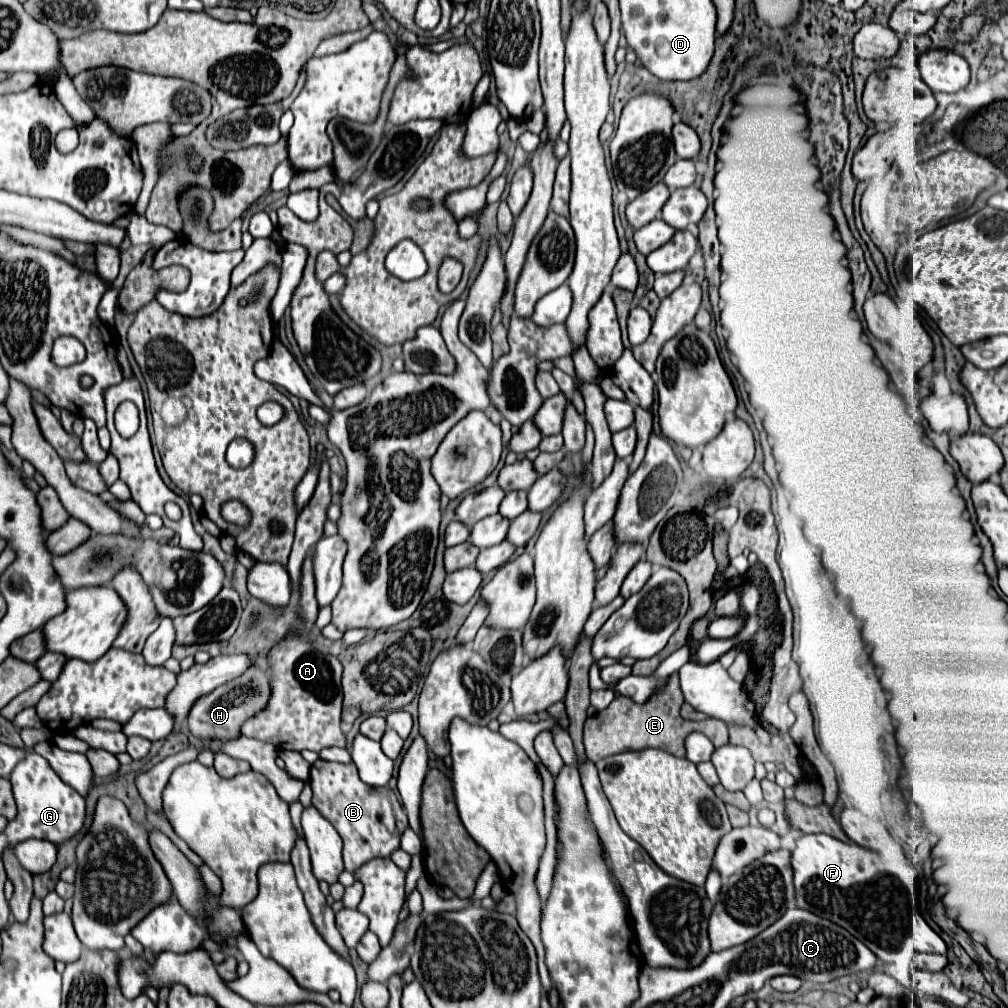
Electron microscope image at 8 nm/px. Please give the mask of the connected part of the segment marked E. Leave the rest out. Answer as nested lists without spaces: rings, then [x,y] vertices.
[[[672,674],[666,686],[660,690],[660,694],[650,696],[650,700],[646,700],[644,704],[636,704],[626,696],[616,696],[606,710],[588,718],[584,724],[584,746],[586,746],[588,760],[598,762],[610,754],[620,754],[626,750],[644,750],[644,748],[660,748],[678,758],[684,758],[686,756],[684,742],[686,742],[686,736],[692,732],[702,732],[712,740],[716,748],[730,744],[726,724],[714,718],[708,718],[702,722],[684,720],[680,716],[682,704],[684,704],[684,698],[678,684],[678,674]]]

